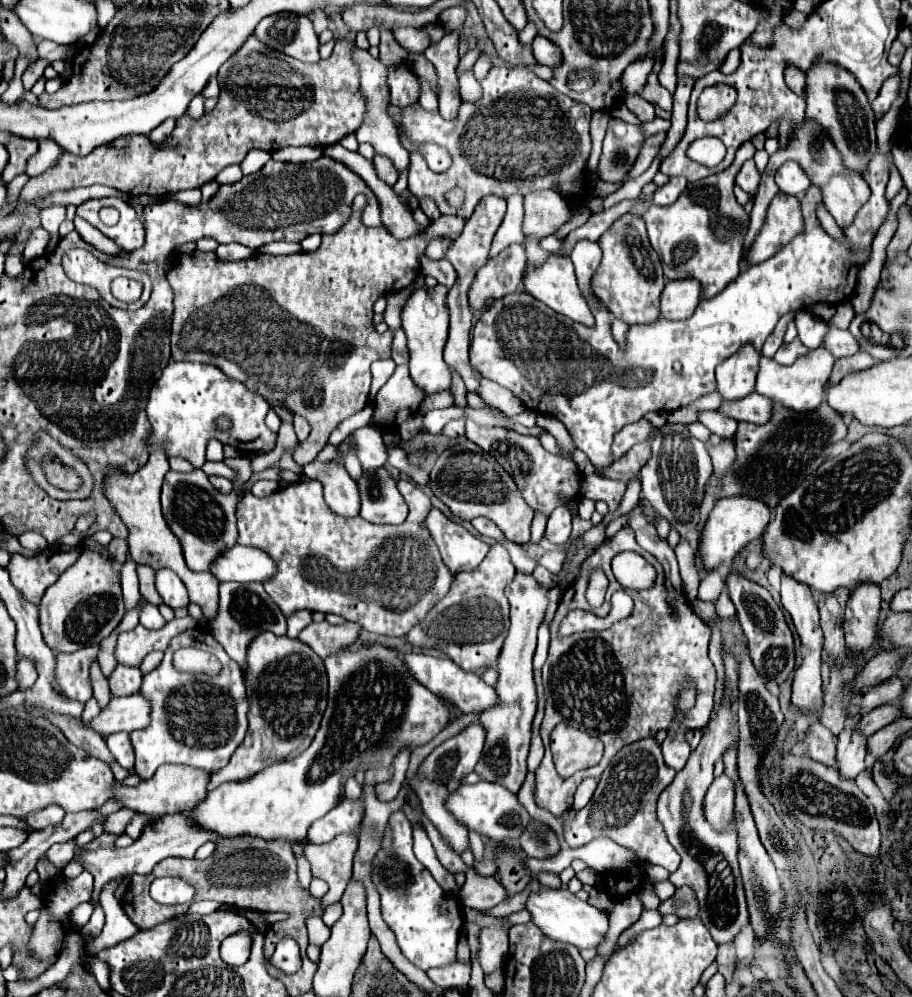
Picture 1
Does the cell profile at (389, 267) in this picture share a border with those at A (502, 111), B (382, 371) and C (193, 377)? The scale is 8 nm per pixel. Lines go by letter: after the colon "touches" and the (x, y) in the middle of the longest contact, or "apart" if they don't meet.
A: touches (455, 215)
B: touches (371, 375)
C: touches (228, 377)

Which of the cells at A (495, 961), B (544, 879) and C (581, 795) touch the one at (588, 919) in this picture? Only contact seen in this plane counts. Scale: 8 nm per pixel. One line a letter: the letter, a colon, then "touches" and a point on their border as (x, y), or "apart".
A: touches (528, 913)
B: touches (551, 887)
C: apart

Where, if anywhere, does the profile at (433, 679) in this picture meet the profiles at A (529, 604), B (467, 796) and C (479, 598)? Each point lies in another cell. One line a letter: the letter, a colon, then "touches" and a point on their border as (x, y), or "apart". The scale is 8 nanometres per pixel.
A: touches (494, 702)
B: apart
C: touches (454, 662)

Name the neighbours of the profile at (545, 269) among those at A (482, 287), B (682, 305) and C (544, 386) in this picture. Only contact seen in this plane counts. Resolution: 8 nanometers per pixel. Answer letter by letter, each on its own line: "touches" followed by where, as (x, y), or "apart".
A: touches (521, 276)
B: apart
C: touches (561, 313)

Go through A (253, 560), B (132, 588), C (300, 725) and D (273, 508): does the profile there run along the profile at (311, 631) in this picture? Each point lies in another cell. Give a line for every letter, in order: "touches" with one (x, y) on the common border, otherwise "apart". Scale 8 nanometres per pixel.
A: apart
B: apart
C: touches (311, 648)
D: touches (356, 623)

